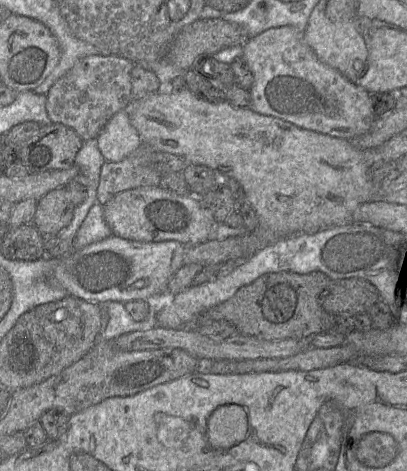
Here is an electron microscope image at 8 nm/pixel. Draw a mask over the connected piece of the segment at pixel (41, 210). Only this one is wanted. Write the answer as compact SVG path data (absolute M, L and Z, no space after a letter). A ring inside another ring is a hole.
M65 187L53 189L38 201L32 224L42 235L57 234L70 224L75 207Z

